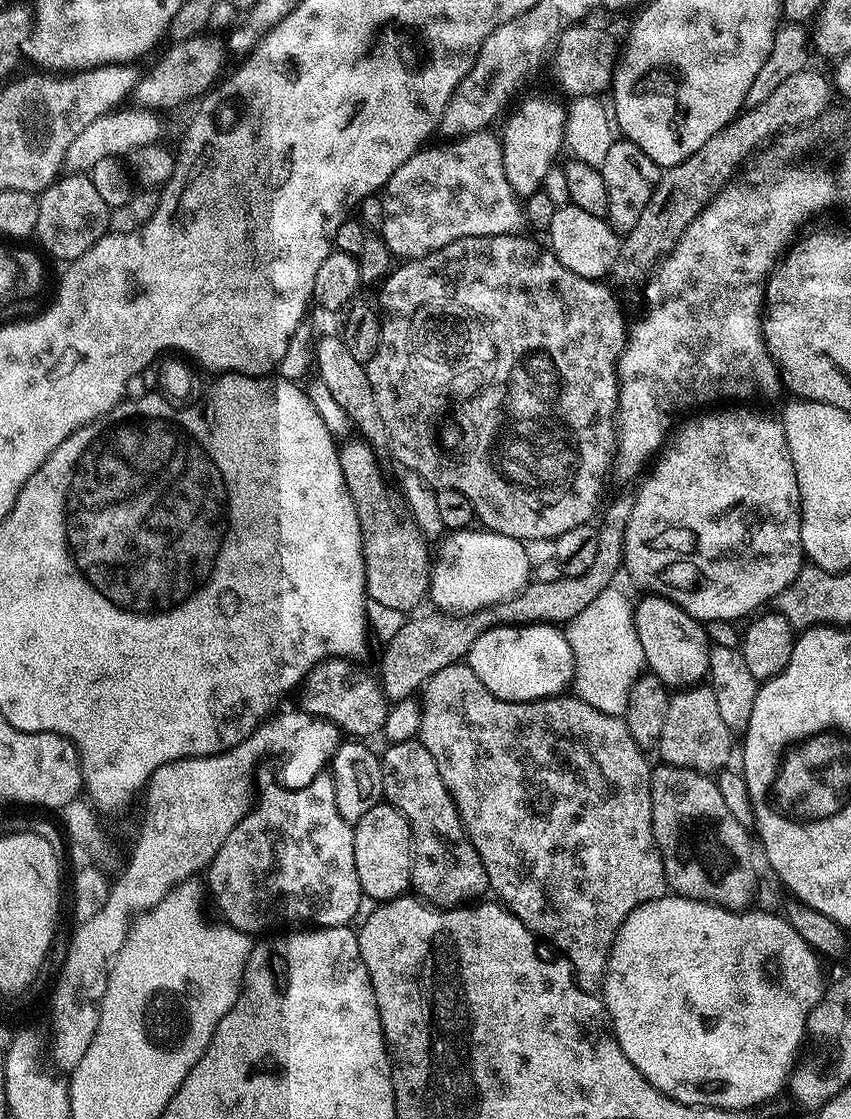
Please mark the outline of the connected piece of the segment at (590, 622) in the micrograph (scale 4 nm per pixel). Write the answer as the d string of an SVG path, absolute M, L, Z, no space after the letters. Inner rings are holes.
M619 586L602 590L582 614L568 621L566 635L576 662L575 695L594 706L594 710L602 710L602 714L623 716L632 687L646 668L642 642L638 642L633 601L628 601Z

